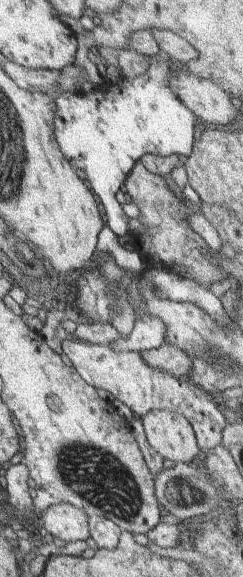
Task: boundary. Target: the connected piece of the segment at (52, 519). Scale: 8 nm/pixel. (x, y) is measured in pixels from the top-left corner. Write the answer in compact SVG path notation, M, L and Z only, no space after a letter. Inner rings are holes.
M61 502L49 506L41 515L43 527L57 539L73 543L90 537L89 515L73 504Z

